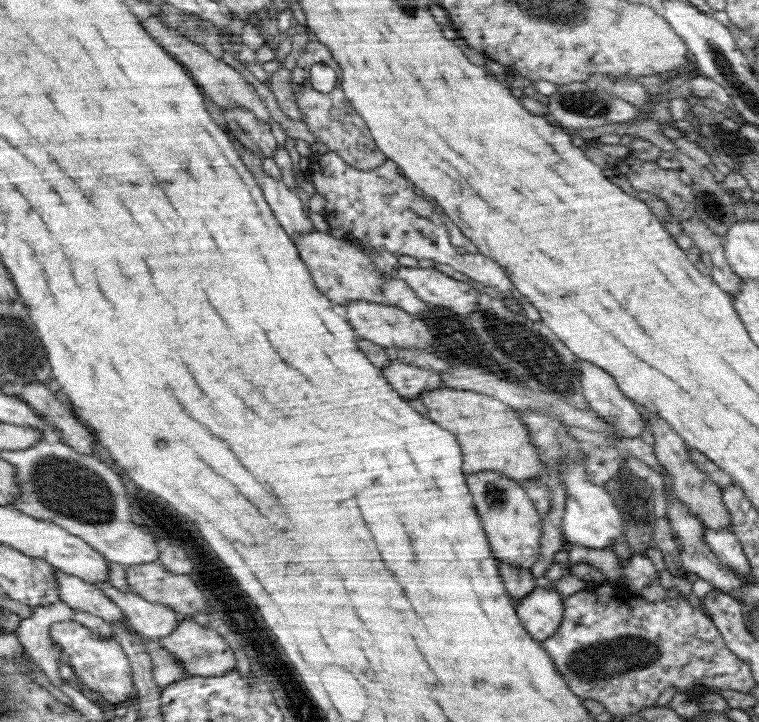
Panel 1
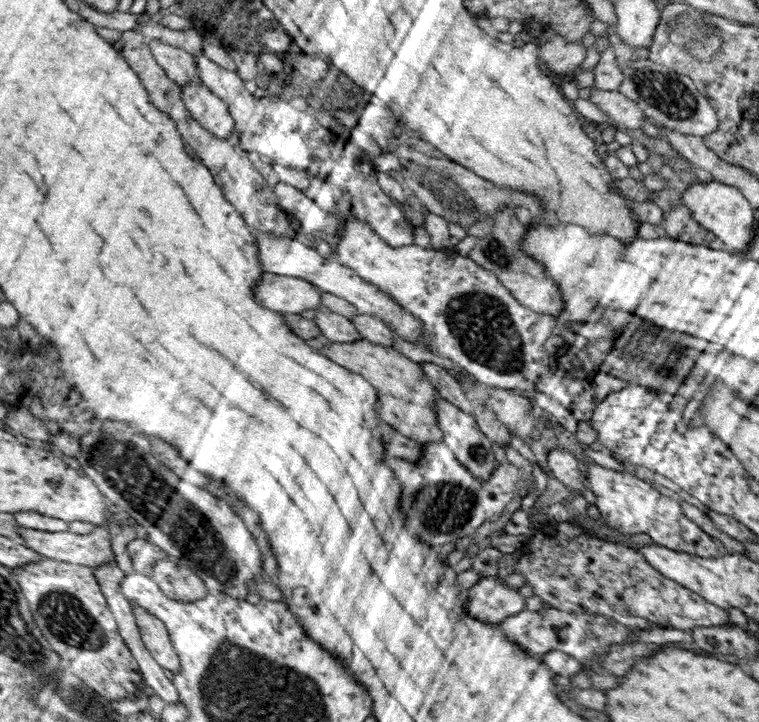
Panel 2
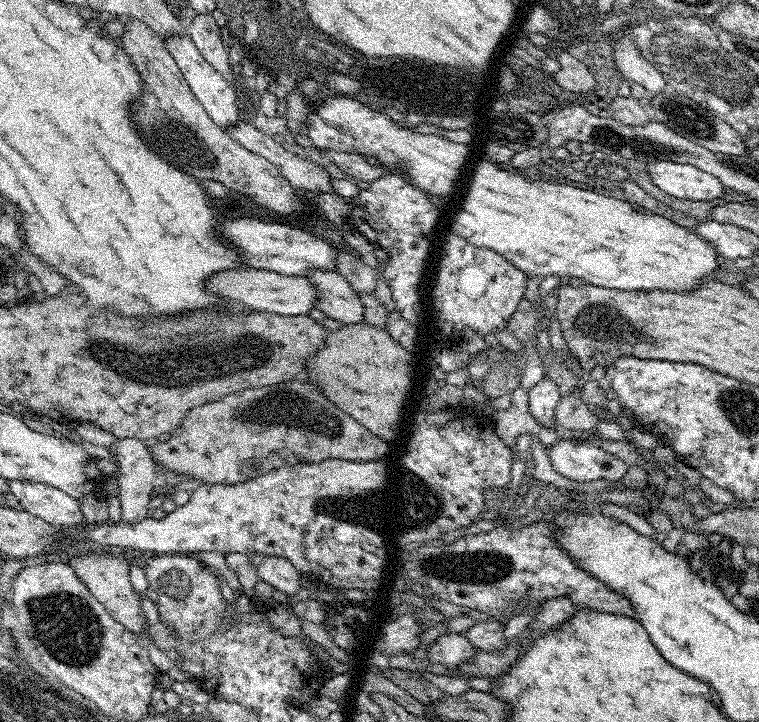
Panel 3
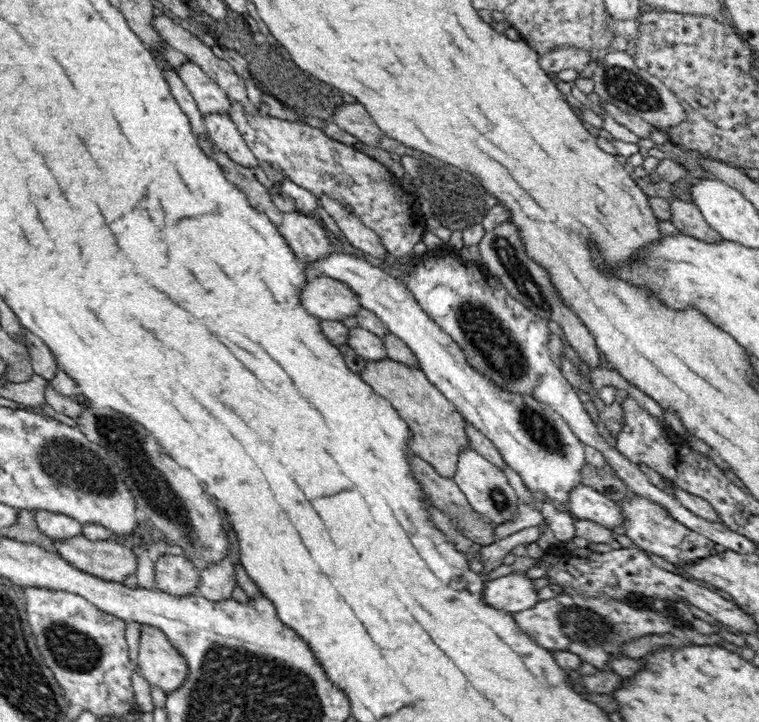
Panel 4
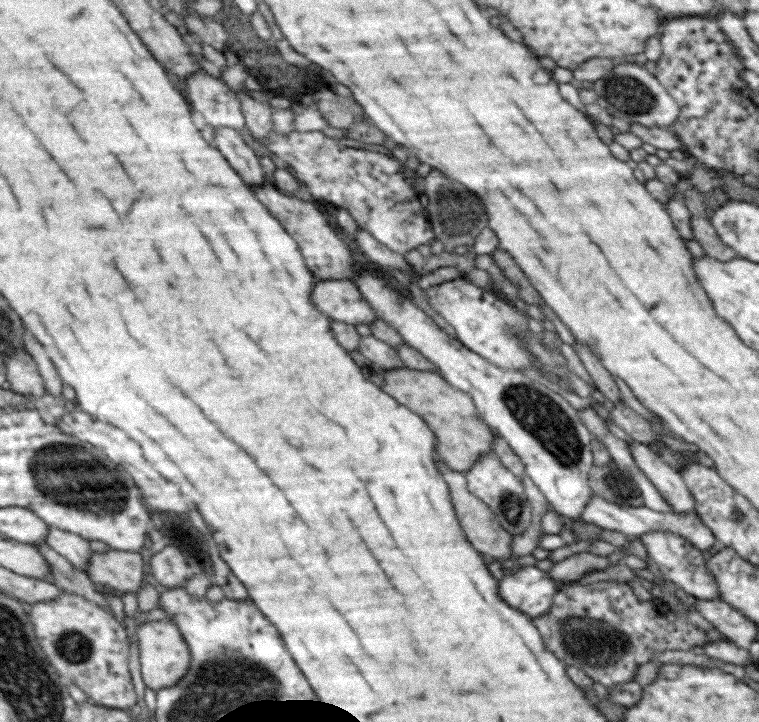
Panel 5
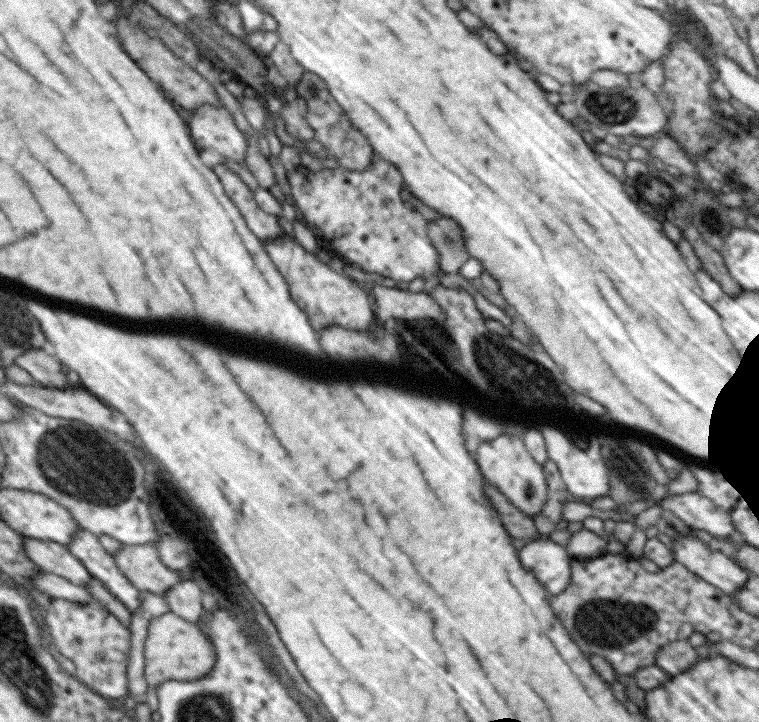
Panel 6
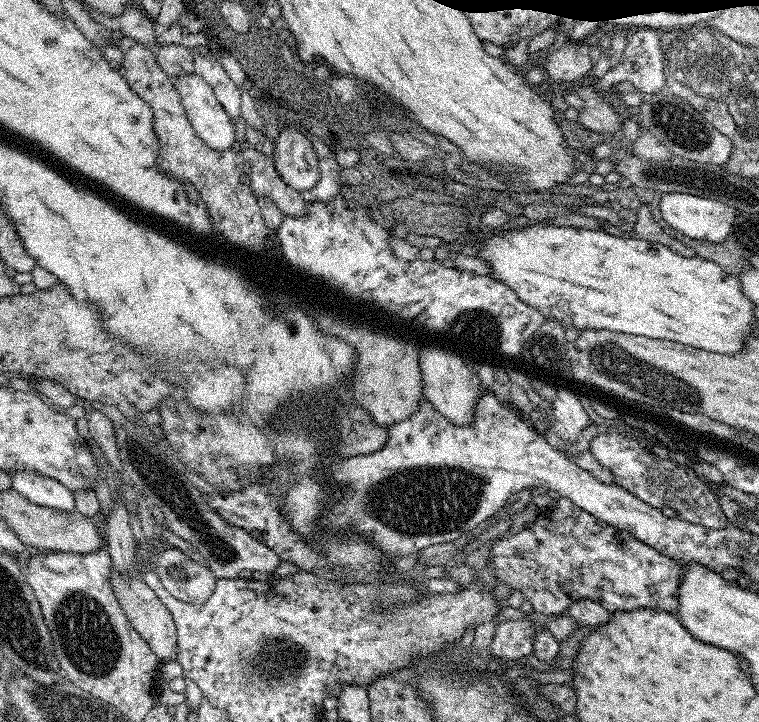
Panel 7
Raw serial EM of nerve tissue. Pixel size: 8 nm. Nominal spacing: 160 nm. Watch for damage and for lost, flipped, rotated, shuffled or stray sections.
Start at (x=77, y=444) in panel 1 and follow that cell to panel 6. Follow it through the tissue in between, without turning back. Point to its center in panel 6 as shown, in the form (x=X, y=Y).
(x=45, y=370)

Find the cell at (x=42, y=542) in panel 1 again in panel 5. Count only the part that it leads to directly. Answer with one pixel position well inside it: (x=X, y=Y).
(x=18, y=524)

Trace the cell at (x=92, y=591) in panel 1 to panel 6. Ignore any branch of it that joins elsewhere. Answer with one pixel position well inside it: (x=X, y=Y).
(x=51, y=558)

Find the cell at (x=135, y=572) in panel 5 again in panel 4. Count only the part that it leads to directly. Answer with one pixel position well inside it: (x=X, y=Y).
(x=110, y=561)

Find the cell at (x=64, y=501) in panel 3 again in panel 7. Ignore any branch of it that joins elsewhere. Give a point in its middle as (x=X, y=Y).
(x=40, y=490)

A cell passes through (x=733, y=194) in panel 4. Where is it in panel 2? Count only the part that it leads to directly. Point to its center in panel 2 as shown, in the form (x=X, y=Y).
(x=723, y=211)

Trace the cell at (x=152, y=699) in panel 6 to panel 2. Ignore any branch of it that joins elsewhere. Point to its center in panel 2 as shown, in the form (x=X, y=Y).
(x=154, y=633)

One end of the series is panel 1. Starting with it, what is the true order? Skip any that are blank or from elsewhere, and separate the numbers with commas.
1, 6, 5, 4, 2, 7, 3

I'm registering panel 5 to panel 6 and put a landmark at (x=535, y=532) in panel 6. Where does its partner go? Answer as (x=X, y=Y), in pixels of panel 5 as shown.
(x=528, y=559)

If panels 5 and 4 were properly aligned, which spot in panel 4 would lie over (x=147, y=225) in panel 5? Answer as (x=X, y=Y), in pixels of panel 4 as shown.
(x=138, y=228)

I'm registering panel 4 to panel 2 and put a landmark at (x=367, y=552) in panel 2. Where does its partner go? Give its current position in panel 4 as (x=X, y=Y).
(x=361, y=556)

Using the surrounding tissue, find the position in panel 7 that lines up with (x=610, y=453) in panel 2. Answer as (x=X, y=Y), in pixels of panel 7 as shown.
(x=628, y=429)

